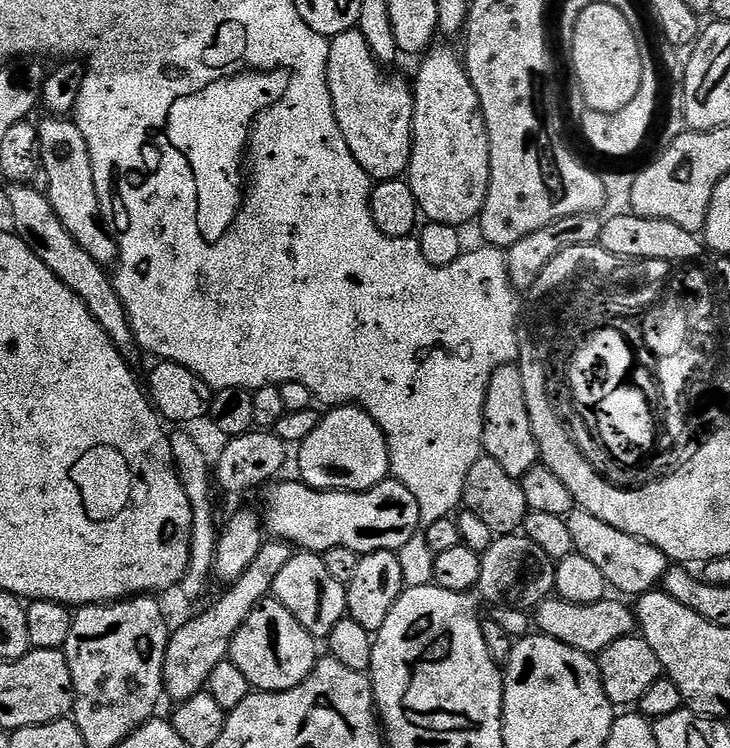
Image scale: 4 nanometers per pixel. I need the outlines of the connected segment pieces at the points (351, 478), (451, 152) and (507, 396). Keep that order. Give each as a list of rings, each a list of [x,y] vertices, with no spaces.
[[[346,404],[325,411],[310,438],[298,446],[299,479],[320,492],[368,492],[390,476],[388,439],[363,408]]]
[[[436,46],[420,62],[412,88],[412,157],[406,179],[425,221],[460,228],[479,217],[488,197],[490,146],[486,122],[458,52],[456,56],[454,49]]]
[[[515,363],[504,364],[490,378],[484,399],[484,452],[506,474],[517,478],[538,463],[534,430],[530,430],[530,410],[526,410],[526,394],[522,391],[522,374]]]

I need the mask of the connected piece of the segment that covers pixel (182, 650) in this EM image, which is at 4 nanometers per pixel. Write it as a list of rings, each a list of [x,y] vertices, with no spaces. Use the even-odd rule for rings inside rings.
[[[269,539],[258,550],[258,555],[246,570],[246,574],[242,574],[242,578],[229,587],[232,589],[213,608],[206,609],[201,616],[200,613],[193,615],[191,622],[186,626],[175,629],[169,635],[168,649],[164,659],[164,691],[167,699],[172,699],[172,702],[189,700],[194,698],[194,694],[205,691],[210,674],[214,671],[214,666],[218,666],[218,662],[226,659],[228,647],[232,644],[234,634],[242,626],[242,622],[246,622],[246,618],[250,618],[250,614],[260,604],[261,600],[271,593],[274,586],[274,578],[278,578],[278,574],[282,571],[282,566],[286,566],[286,562],[290,562],[292,555],[294,555],[294,548],[287,540]]]

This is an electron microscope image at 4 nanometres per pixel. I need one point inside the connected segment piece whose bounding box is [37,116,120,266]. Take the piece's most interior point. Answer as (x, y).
(65, 159)

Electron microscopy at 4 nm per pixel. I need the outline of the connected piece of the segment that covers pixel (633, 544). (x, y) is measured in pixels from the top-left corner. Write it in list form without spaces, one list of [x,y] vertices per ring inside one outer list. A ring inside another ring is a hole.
[[[573,507],[566,519],[570,526],[570,535],[574,538],[575,555],[594,562],[602,578],[606,578],[609,589],[616,591],[617,588],[618,591],[625,592],[620,593],[625,597],[639,598],[644,593],[653,591],[668,573],[670,561],[666,554],[662,554],[662,550],[630,534],[622,534],[622,530],[614,530],[614,526],[606,526],[602,518],[594,518],[594,514],[586,509]]]

